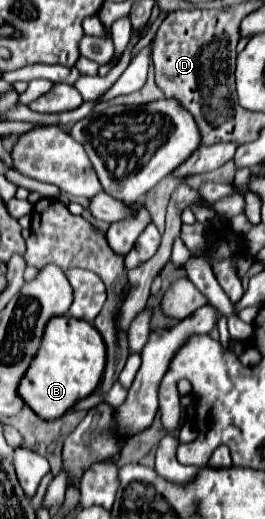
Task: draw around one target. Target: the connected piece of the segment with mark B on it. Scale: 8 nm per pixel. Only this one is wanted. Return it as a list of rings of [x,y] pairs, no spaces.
[[[61,315],[61,317],[51,317],[49,325],[45,325],[45,337],[41,337],[41,349],[37,351],[37,357],[29,363],[29,369],[25,371],[25,377],[17,385],[17,393],[21,393],[21,399],[25,405],[29,405],[39,417],[43,419],[57,419],[65,415],[79,399],[91,395],[105,371],[105,343],[97,329],[91,323],[85,323],[81,319]]]

